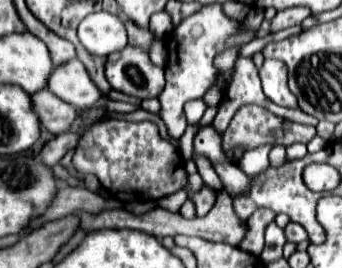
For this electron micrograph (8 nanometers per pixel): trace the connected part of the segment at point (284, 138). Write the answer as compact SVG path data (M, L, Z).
M244 105L234 115L232 123L222 135L224 151L234 145L246 145L254 149L262 143L274 145L292 145L292 143L308 143L316 135L312 125L282 121L274 117L270 111L258 105Z

